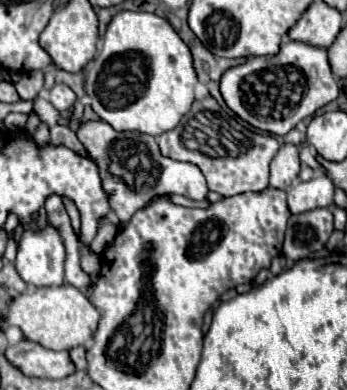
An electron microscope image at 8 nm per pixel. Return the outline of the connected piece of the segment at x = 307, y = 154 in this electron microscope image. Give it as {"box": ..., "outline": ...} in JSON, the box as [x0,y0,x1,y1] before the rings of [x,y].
{"box":[299,142,326,173],"outline":[[[303,142],[303,144],[301,144],[301,152],[299,152],[299,156],[301,156],[301,160],[303,160],[305,164],[309,164],[313,170],[326,173],[324,168],[320,164],[317,164],[317,160],[313,158],[313,150],[311,150],[311,146],[309,146],[307,142]]]}

